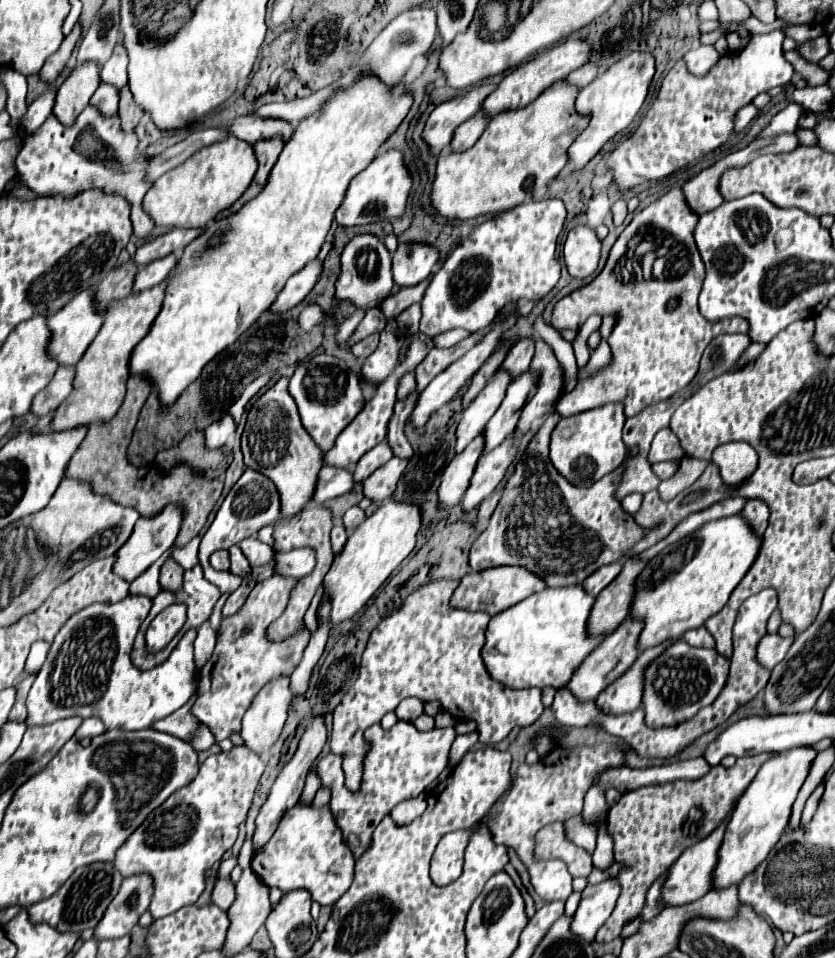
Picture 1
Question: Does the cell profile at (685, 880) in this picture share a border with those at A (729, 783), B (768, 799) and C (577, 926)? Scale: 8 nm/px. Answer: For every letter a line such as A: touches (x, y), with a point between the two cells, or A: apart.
A: touches (694, 844)
B: touches (717, 853)
C: apart

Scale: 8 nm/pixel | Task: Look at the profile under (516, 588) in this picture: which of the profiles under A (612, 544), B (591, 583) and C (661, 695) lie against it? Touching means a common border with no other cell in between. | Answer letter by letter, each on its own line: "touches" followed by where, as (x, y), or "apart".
A: touches (513, 564)
B: apart
C: apart

